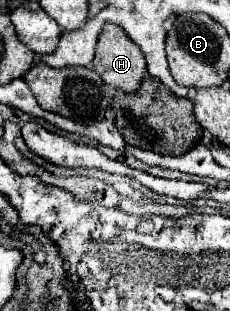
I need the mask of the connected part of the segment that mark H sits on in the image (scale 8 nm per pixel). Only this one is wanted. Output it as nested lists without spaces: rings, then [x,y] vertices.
[[[105,23],[97,43],[93,69],[107,85],[125,93],[135,93],[143,81],[145,57],[117,25]]]

